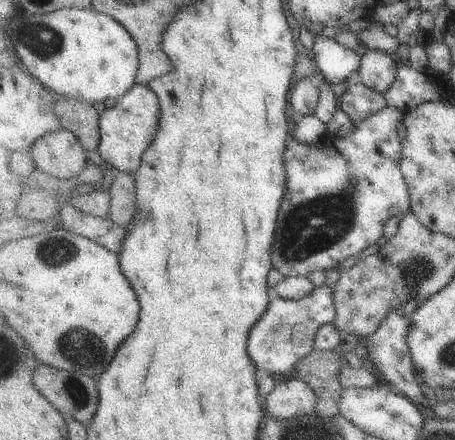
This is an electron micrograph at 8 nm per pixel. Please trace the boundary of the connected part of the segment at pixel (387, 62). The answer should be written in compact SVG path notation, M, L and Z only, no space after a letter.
M372 49L365 51L357 79L362 80L370 88L386 94L395 85L399 74L398 58L392 52Z

